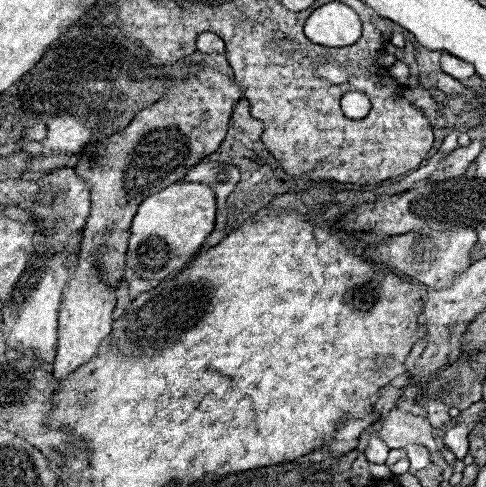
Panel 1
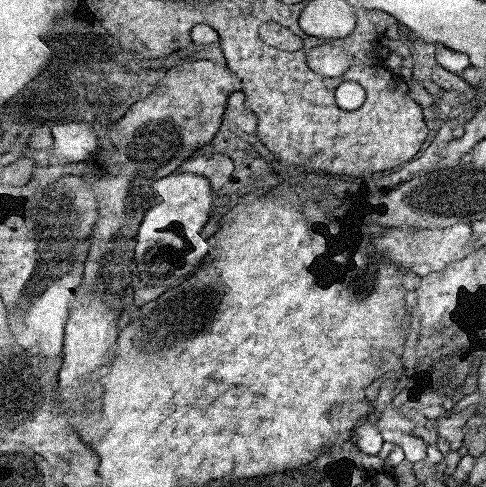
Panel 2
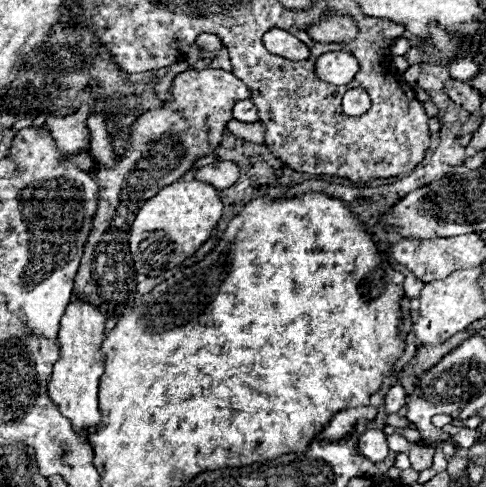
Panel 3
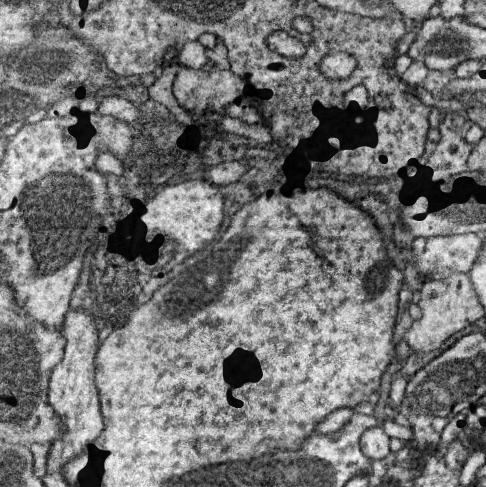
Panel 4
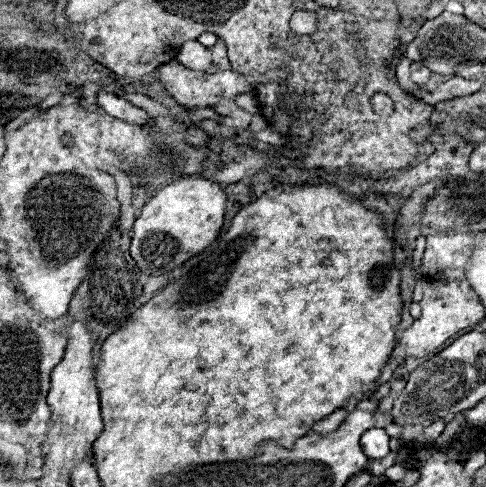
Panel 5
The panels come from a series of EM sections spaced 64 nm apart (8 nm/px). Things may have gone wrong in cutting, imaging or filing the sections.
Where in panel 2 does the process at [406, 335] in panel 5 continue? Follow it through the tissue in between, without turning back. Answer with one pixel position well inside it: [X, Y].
[443, 299]

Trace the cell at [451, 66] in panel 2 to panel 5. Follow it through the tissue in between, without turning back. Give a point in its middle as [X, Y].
[476, 72]

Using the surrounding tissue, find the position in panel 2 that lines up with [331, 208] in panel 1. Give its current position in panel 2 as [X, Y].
[325, 200]

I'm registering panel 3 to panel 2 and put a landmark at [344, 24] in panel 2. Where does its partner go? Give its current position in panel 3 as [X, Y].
[350, 32]

